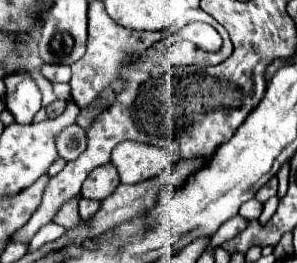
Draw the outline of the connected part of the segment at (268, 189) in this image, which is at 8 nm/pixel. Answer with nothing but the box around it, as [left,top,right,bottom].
[256,175,278,204]

